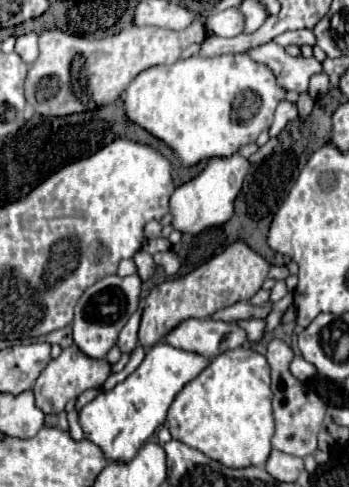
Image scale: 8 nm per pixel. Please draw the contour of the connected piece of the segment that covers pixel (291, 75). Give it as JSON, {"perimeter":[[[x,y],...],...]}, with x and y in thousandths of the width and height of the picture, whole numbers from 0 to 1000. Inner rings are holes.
{"perimeter":[[[771,84],[759,92],[742,92],[731,101],[702,105],[725,125],[765,133],[788,158],[794,170],[817,183],[817,187],[851,187],[851,191],[874,191],[880,175],[885,175],[885,158],[903,150],[920,150],[920,129],[903,117],[834,117],[817,109],[811,97],[799,97],[794,88]]]}

